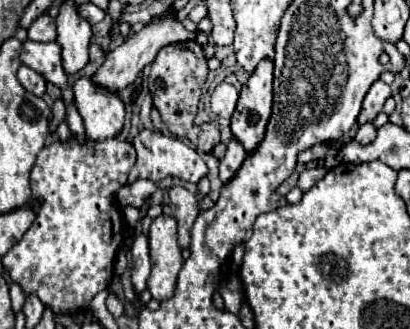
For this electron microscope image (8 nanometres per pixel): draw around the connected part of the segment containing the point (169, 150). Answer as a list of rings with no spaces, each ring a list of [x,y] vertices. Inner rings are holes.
[[[144,129],[134,139],[134,147],[136,147],[138,159],[136,159],[136,163],[134,163],[134,167],[128,175],[128,183],[134,183],[138,179],[158,181],[158,179],[164,179],[164,177],[178,177],[178,179],[184,179],[184,181],[190,181],[190,183],[198,183],[208,173],[204,159],[192,147],[182,143],[180,139],[166,137],[162,133],[154,133],[154,131]]]

